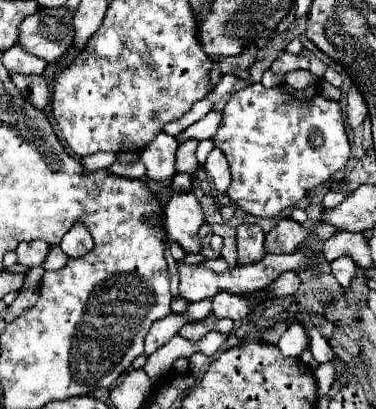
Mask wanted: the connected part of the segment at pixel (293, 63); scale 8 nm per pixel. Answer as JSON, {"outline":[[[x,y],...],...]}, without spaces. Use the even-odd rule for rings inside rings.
{"outline":[[[283,51],[273,63],[271,63],[271,71],[277,75],[285,75],[293,69],[309,69],[309,61],[303,55],[291,55],[287,51]]]}

